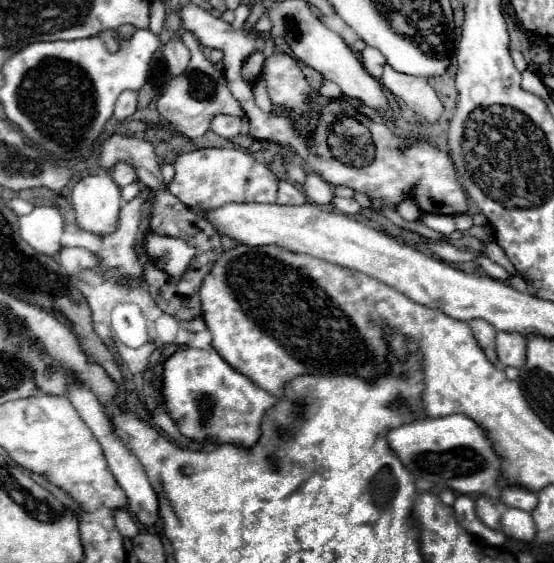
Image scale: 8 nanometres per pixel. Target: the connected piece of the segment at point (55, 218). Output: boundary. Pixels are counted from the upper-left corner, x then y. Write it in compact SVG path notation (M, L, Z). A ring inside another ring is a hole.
M34 207L32 213L18 219L20 237L38 253L56 255L60 251L60 235L64 219L56 207Z

